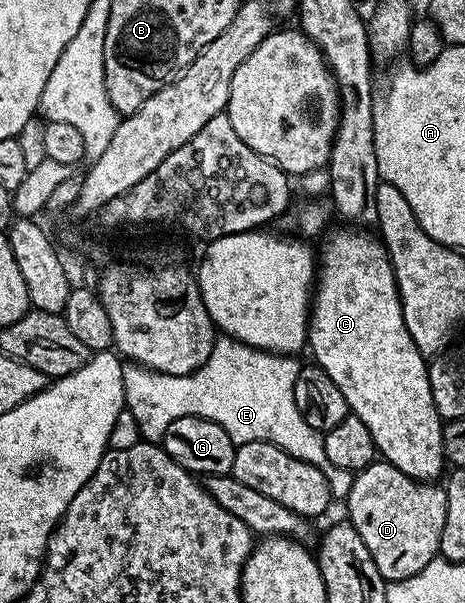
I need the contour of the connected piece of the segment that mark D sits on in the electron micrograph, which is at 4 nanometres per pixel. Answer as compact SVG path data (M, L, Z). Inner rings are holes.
M376 459L368 468L357 470L344 505L350 512L349 524L354 525L360 539L364 539L364 547L368 547L368 552L372 554L376 571L380 571L387 583L403 581L416 575L416 571L420 571L432 558L439 556L440 535L444 531L446 518L446 491L441 484L413 481L411 477L404 475L404 471L392 467L387 461Z

